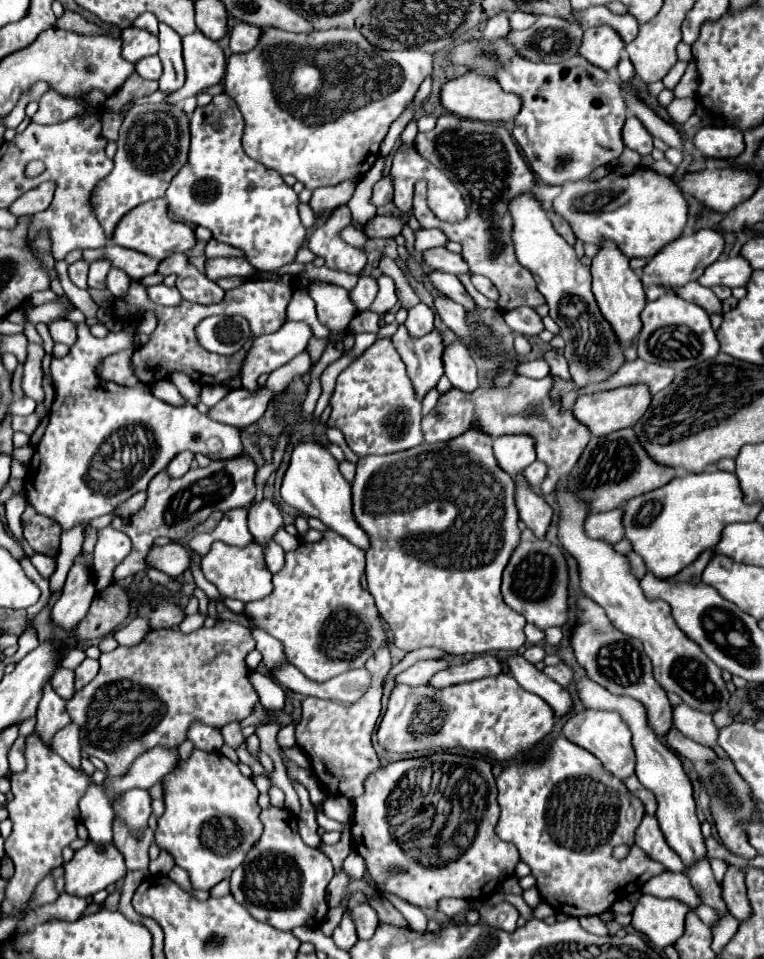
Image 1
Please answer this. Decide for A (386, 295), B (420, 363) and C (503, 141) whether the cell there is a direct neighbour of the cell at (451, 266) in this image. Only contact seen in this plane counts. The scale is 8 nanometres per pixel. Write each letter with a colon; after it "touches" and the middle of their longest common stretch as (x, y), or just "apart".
A: apart
B: apart
C: touches (466, 262)

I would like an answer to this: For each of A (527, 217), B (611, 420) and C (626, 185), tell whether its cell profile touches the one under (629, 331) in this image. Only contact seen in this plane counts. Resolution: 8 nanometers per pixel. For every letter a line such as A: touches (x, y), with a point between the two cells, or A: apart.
A: touches (602, 312)
B: apart
C: touches (616, 245)

